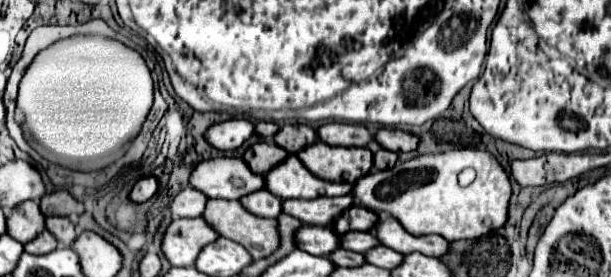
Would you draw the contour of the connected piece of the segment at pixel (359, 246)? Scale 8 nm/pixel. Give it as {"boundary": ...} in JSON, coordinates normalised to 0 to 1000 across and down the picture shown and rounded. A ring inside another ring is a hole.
{"boundary":[[[573,834],[566,848],[560,848],[556,863],[556,892],[573,899],[573,906],[586,906],[586,913],[599,913],[612,892],[619,892],[619,856],[612,856],[612,841],[606,834]]]}

